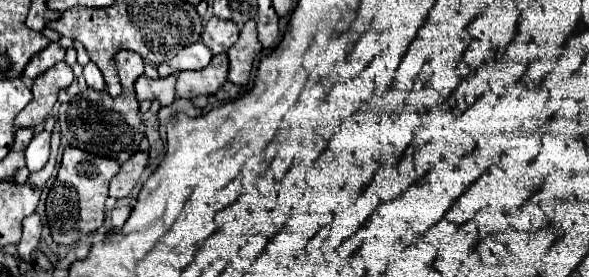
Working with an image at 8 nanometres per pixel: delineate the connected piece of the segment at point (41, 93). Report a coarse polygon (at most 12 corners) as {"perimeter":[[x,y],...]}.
{"perimeter":[[65,62],[33,82],[33,100],[17,114],[17,128],[43,124],[59,90],[73,82]]}

